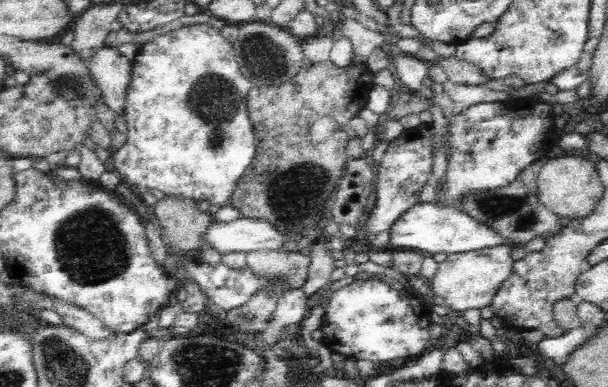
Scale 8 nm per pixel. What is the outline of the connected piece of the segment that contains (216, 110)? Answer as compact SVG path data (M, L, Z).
M191 24L143 44L141 52L131 60L131 80L125 102L127 140L119 148L111 148L115 174L121 182L135 188L151 188L175 198L231 206L231 200L259 148L259 134L255 124L251 124L247 102L251 90L253 82L243 74L233 44L229 44L217 28Z

